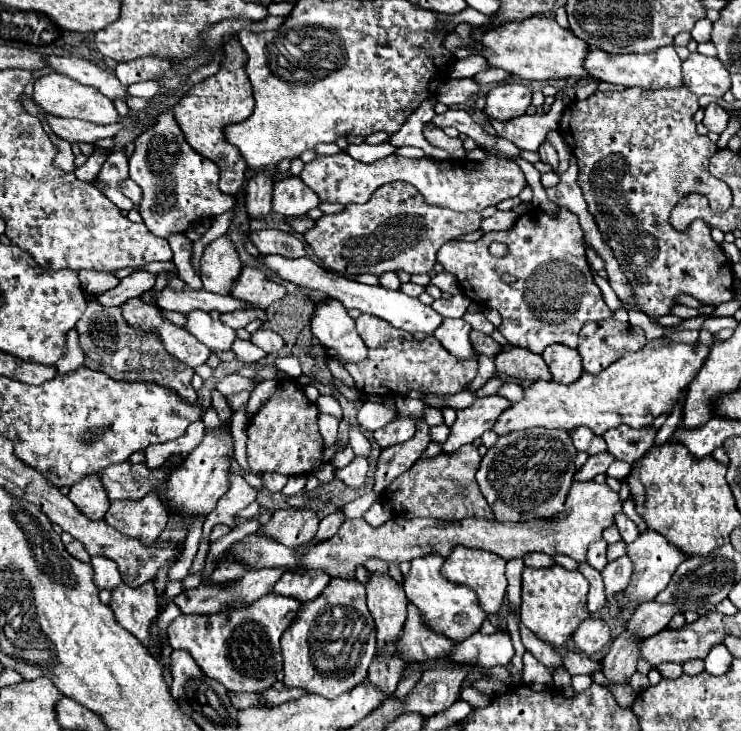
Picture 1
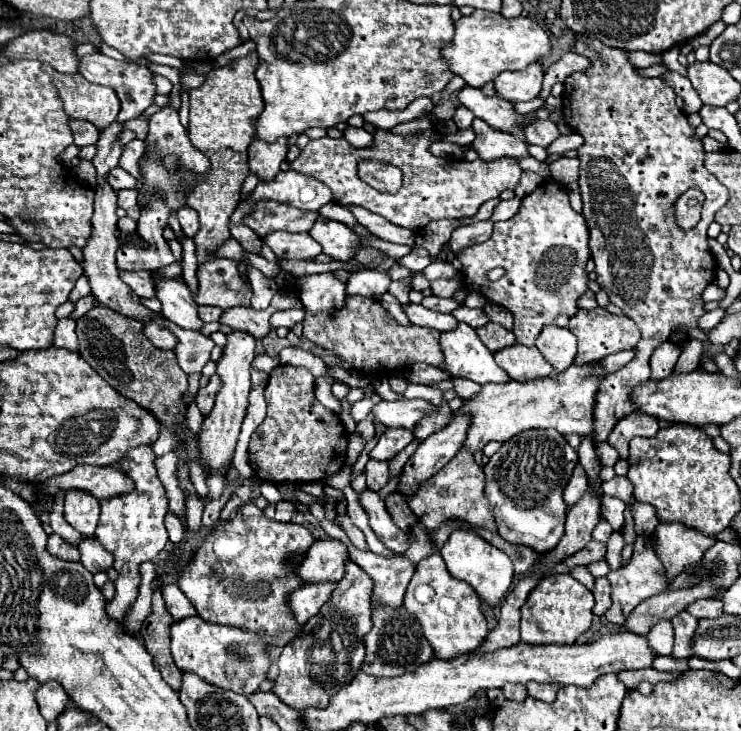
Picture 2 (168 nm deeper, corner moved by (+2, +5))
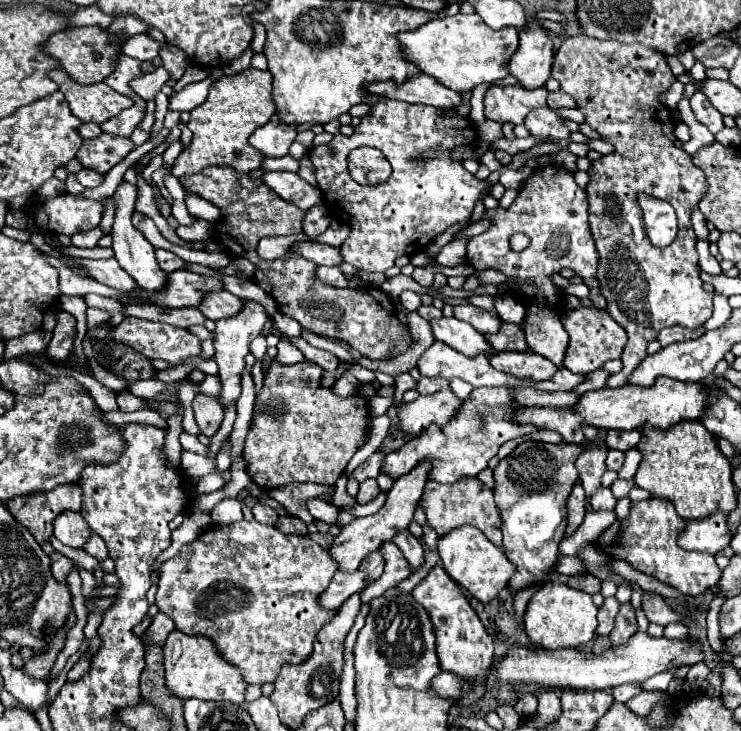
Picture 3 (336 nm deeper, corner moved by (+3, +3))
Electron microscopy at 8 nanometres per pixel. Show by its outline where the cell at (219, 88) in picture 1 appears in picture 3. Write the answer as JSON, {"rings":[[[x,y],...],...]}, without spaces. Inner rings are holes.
{"rings":[[[252,66],[236,76],[222,76],[220,80],[216,80],[210,86],[206,102],[190,112],[188,128],[194,136],[190,146],[186,146],[176,158],[170,174],[182,180],[184,176],[198,174],[208,166],[230,166],[238,174],[256,170],[262,164],[264,156],[248,144],[248,136],[258,126],[264,126],[276,112],[270,90],[272,74],[268,70],[258,70]]]}

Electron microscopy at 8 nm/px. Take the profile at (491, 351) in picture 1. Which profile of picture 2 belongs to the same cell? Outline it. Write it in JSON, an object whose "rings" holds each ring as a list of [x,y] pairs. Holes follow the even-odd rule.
{"rings":[[[489,322],[485,324],[483,328],[477,330],[477,336],[481,338],[481,342],[491,350],[491,352],[497,352],[501,348],[507,348],[507,346],[513,346],[517,340],[515,340],[515,334],[511,330],[505,330],[501,324],[495,324],[495,322]]]}

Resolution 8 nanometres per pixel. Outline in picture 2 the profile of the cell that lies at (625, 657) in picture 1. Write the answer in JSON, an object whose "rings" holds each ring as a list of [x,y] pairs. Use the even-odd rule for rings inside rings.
{"rings":[[[711,578],[703,580],[701,584],[685,590],[673,590],[673,592],[663,592],[661,596],[653,596],[645,602],[641,602],[629,622],[625,624],[625,630],[647,636],[647,632],[657,624],[659,620],[671,620],[679,612],[685,612],[689,604],[701,598],[715,598],[717,596],[717,586]]]}

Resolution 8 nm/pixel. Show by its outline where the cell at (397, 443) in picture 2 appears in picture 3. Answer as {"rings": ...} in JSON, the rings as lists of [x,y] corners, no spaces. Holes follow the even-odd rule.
{"rings":[[[376,450],[366,462],[362,462],[362,464],[352,472],[352,476],[354,476],[358,482],[362,482],[362,480],[366,480],[366,478],[376,478],[376,476],[380,474],[380,462],[384,462],[384,454],[386,454],[386,452]]]}

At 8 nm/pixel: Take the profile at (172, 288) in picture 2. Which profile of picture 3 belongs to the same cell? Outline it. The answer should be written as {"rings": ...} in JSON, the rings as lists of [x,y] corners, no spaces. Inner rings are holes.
{"rings":[[[124,182],[116,194],[116,218],[114,218],[114,226],[112,226],[112,250],[114,250],[114,256],[116,260],[120,262],[120,266],[136,280],[136,284],[142,288],[142,290],[148,290],[152,294],[156,294],[156,290],[164,290],[164,286],[168,286],[168,274],[164,274],[164,270],[160,270],[158,262],[156,262],[156,256],[154,256],[154,246],[132,226],[130,222],[130,216],[134,212],[134,200],[136,200],[136,188],[130,186],[128,182]]]}

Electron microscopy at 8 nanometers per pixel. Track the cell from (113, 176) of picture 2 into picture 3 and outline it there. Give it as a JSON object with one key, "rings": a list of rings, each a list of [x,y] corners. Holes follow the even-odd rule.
{"rings":[[[82,168],[76,176],[78,176],[78,182],[80,182],[84,188],[96,188],[96,186],[100,186],[100,184],[104,182],[104,178],[106,178],[106,174],[96,174],[94,170],[86,170],[86,168]]]}

